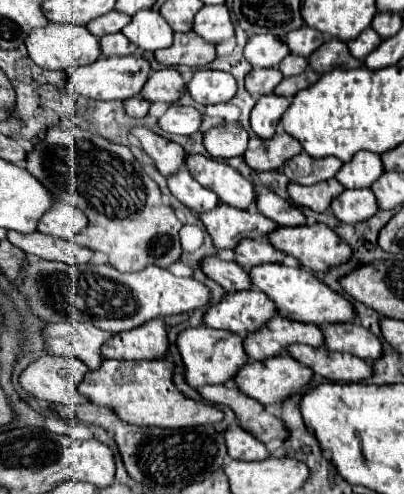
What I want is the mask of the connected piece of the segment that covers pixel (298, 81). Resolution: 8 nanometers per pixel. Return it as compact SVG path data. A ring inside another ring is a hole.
M301 73L301 75L293 75L293 77L285 77L275 89L273 89L273 93L277 93L277 95L283 95L283 97L293 97L297 91L301 91L301 89L307 89L311 85L311 81L305 77L305 73Z

